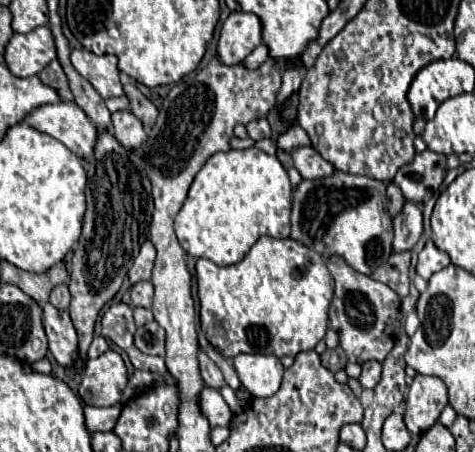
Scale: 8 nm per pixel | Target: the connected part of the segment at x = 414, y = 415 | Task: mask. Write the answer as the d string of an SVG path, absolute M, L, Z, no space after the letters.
M416 374L414 382L408 388L404 422L412 434L424 434L432 428L448 404L446 386L436 376Z

